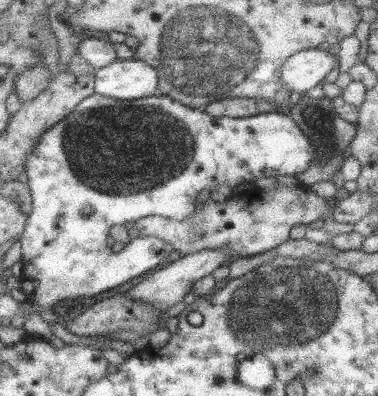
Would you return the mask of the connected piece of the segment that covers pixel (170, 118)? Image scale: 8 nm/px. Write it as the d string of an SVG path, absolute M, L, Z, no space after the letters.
M95 93L88 96L65 120L62 120L55 127L49 129L43 134L41 140L37 142L39 147L35 148L33 155L27 161L28 185L32 190L32 198L34 199L33 213L29 216L24 234L20 239L22 258L25 262L25 275L21 279L22 290L26 295L26 302L30 302L30 312L38 314L43 310L53 308L59 300L67 300L67 298L85 298L85 296L97 296L103 294L107 290L115 288L115 286L123 286L129 280L141 276L153 268L157 268L159 264L168 260L174 246L166 240L152 236L138 236L132 238L126 246L118 252L111 250L111 246L105 243L105 238L111 234L111 228L115 224L125 224L127 222L137 223L139 220L147 216L163 216L171 220L181 220L181 222L191 221L195 218L197 212L197 202L199 195L205 190L215 190L215 186L225 184L228 187L236 187L241 183L254 182L257 179L276 176L290 176L296 178L301 175L309 167L311 156L315 146L304 136L299 130L299 125L291 119L287 114L277 114L277 112L267 112L267 114L259 114L259 116L239 117L216 117L211 116L208 112L203 112L203 108L191 108L174 98L169 96L150 96L145 99L135 100L119 100L102 94Z

